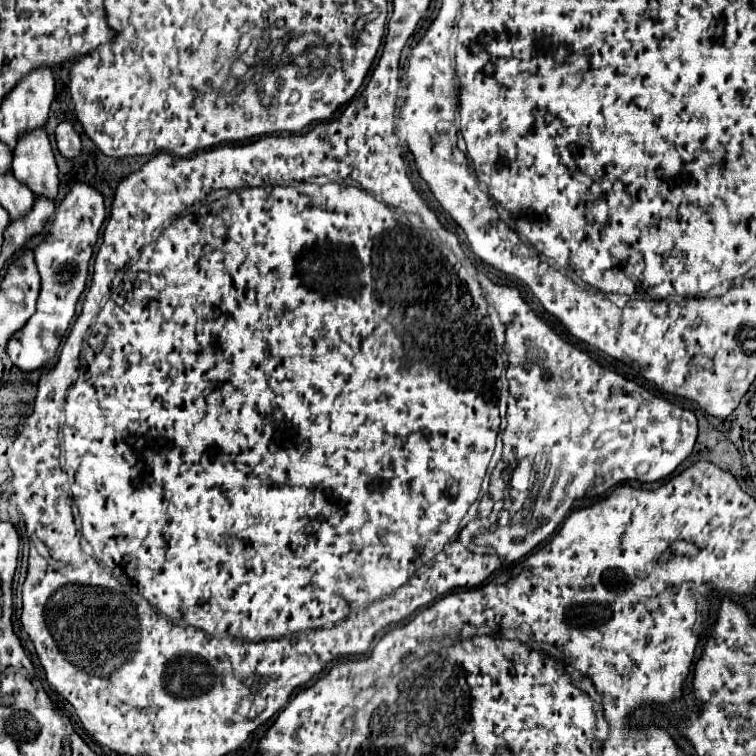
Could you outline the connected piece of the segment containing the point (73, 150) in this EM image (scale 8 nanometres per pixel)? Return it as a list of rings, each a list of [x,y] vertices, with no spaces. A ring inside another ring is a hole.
[[[61,122],[55,128],[55,140],[57,140],[57,148],[65,158],[75,158],[81,152],[81,138],[75,132],[75,128],[71,126],[71,122]]]

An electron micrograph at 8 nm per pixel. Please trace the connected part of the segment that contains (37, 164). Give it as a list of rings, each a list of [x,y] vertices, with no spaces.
[[[45,128],[23,132],[13,150],[13,174],[27,184],[33,194],[55,200],[57,196],[57,164]]]

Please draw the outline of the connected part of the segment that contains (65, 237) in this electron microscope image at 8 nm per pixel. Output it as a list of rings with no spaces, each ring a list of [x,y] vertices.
[[[77,182],[69,194],[57,204],[53,214],[53,224],[43,242],[35,248],[35,262],[41,274],[41,294],[37,298],[37,310],[27,320],[27,324],[17,330],[7,342],[7,354],[17,368],[23,372],[33,372],[45,366],[57,348],[75,316],[77,300],[85,290],[89,260],[93,256],[93,246],[97,244],[97,232],[105,220],[105,200],[99,190],[87,182]]]

